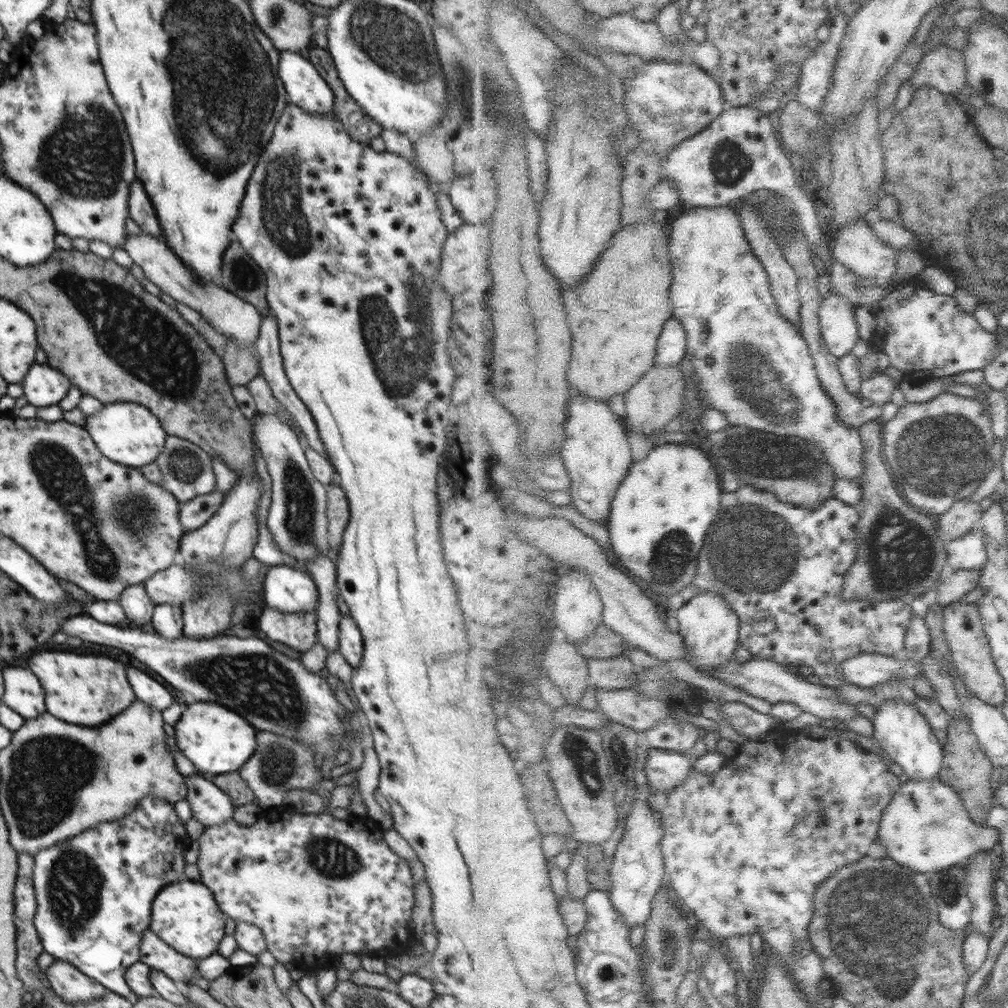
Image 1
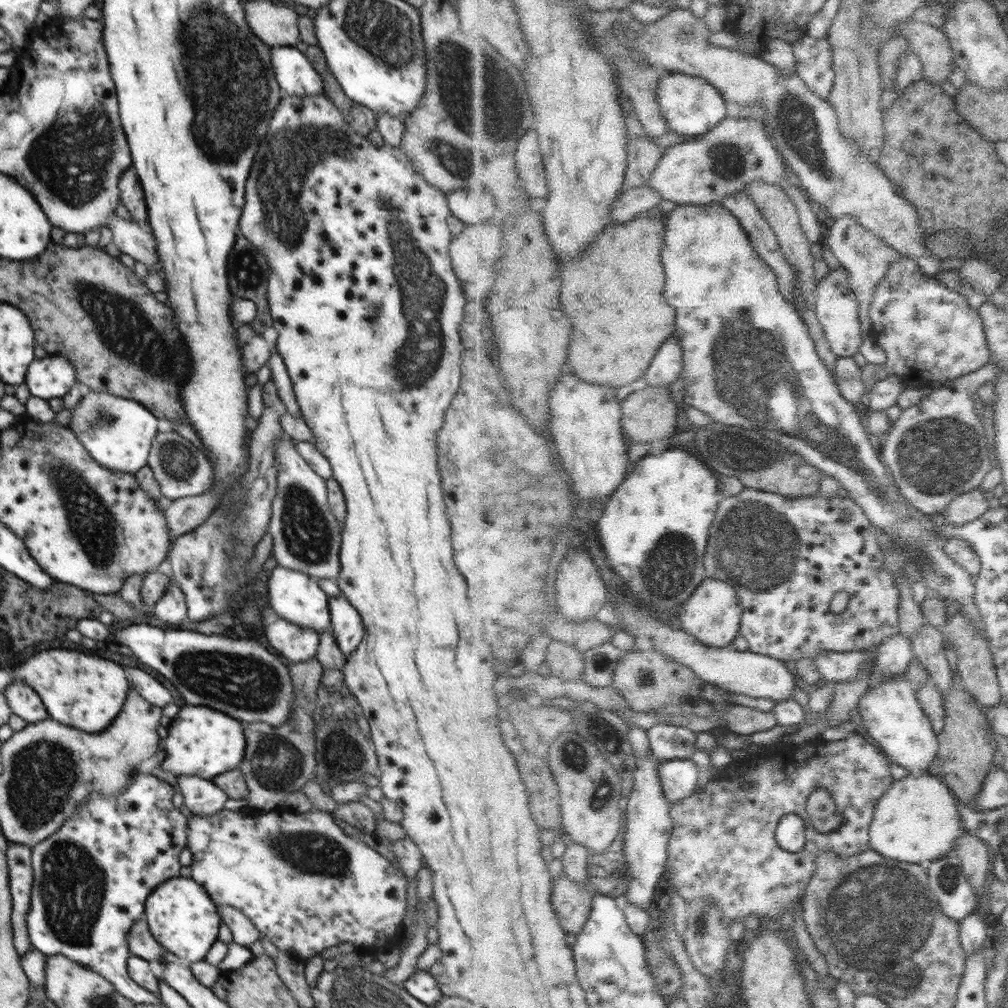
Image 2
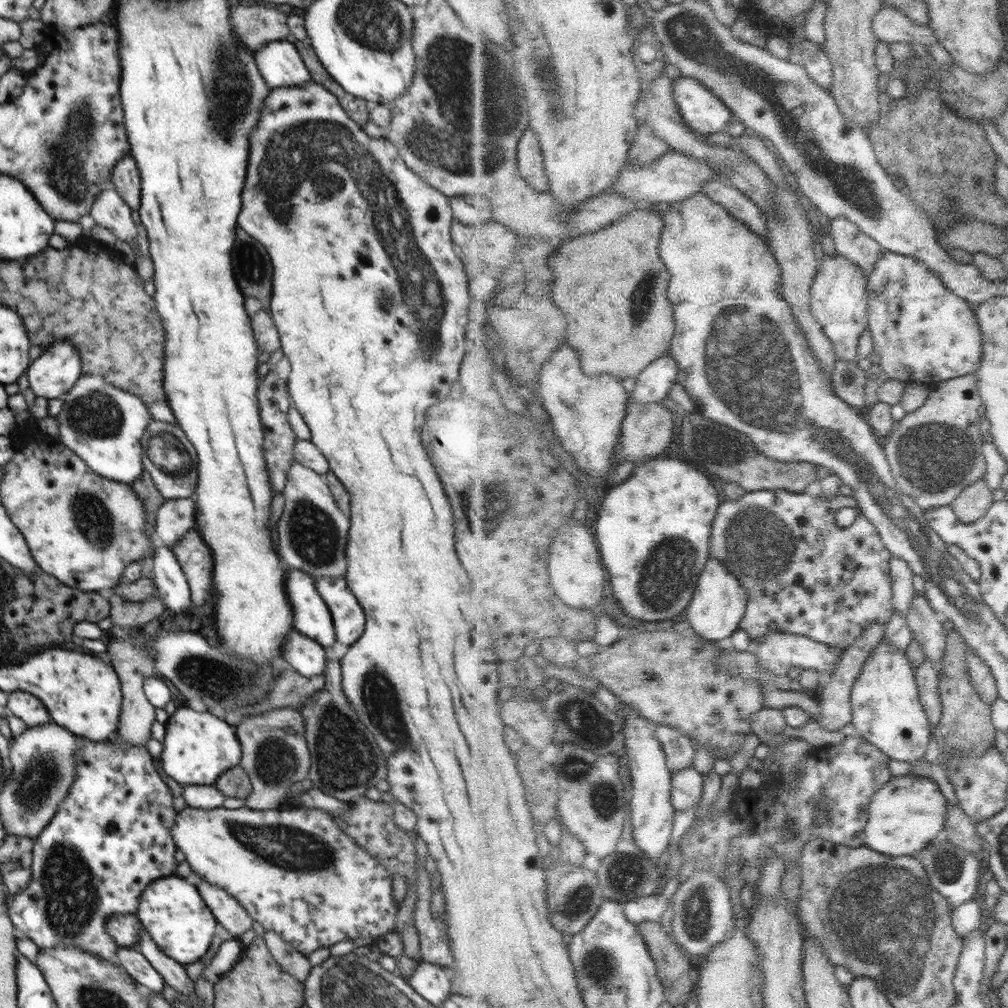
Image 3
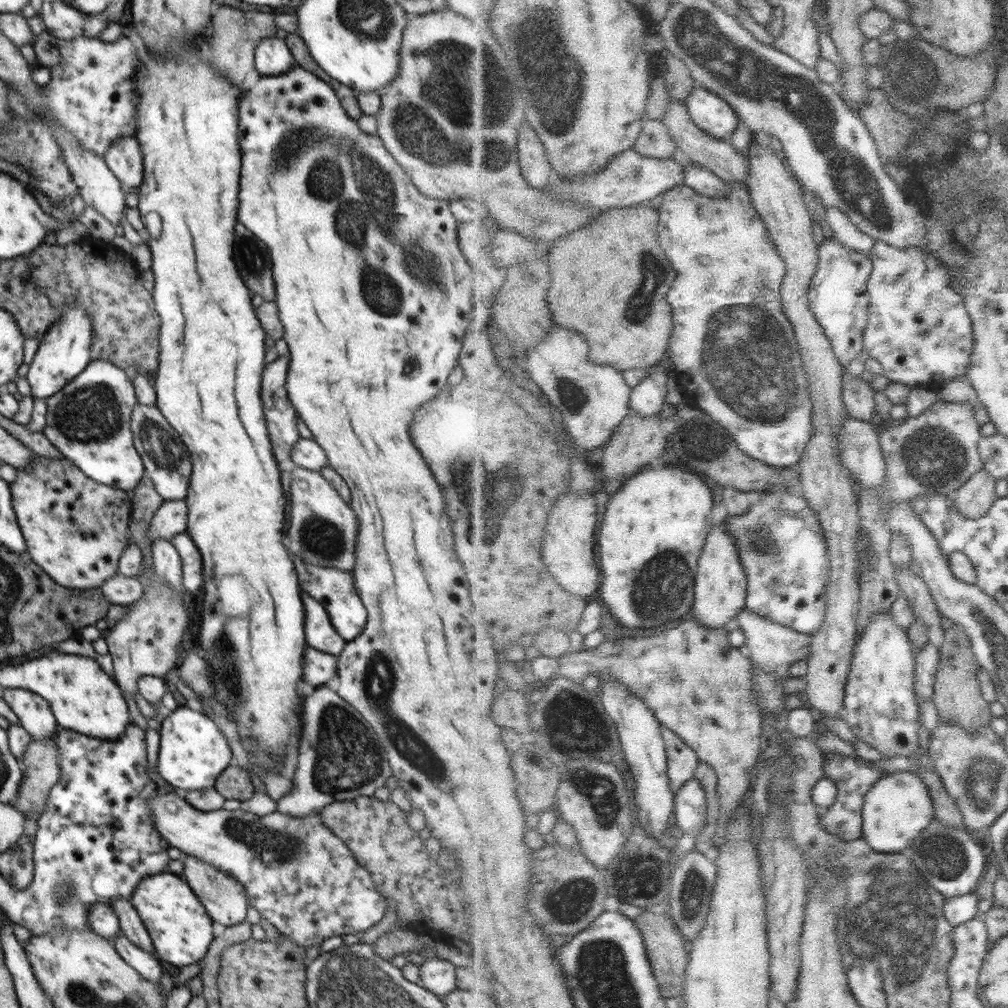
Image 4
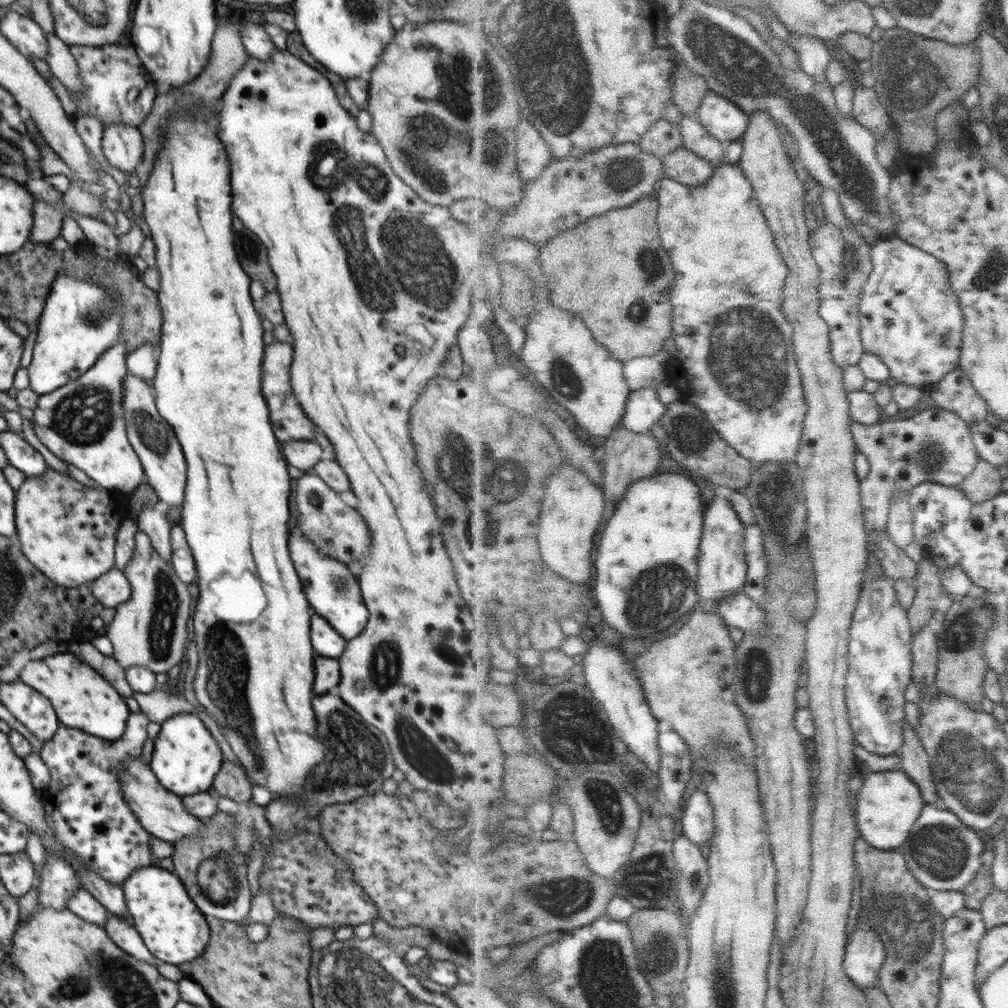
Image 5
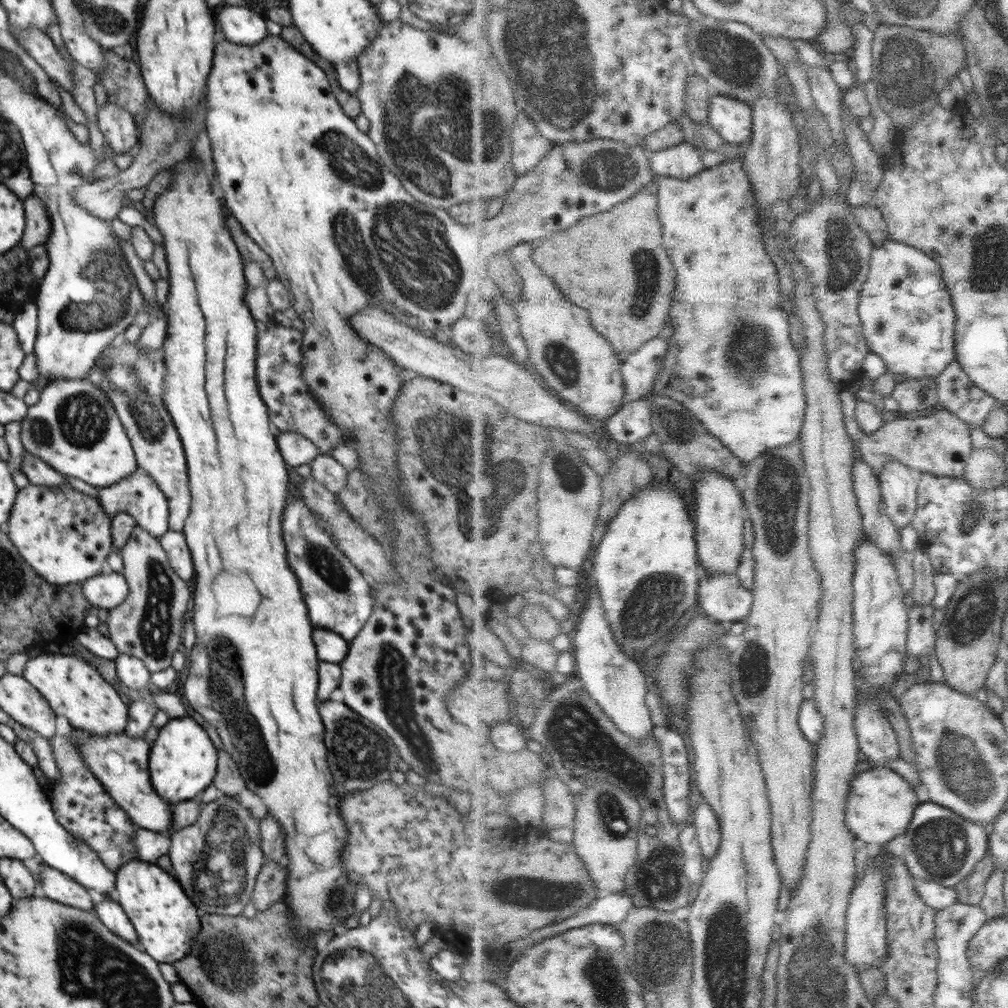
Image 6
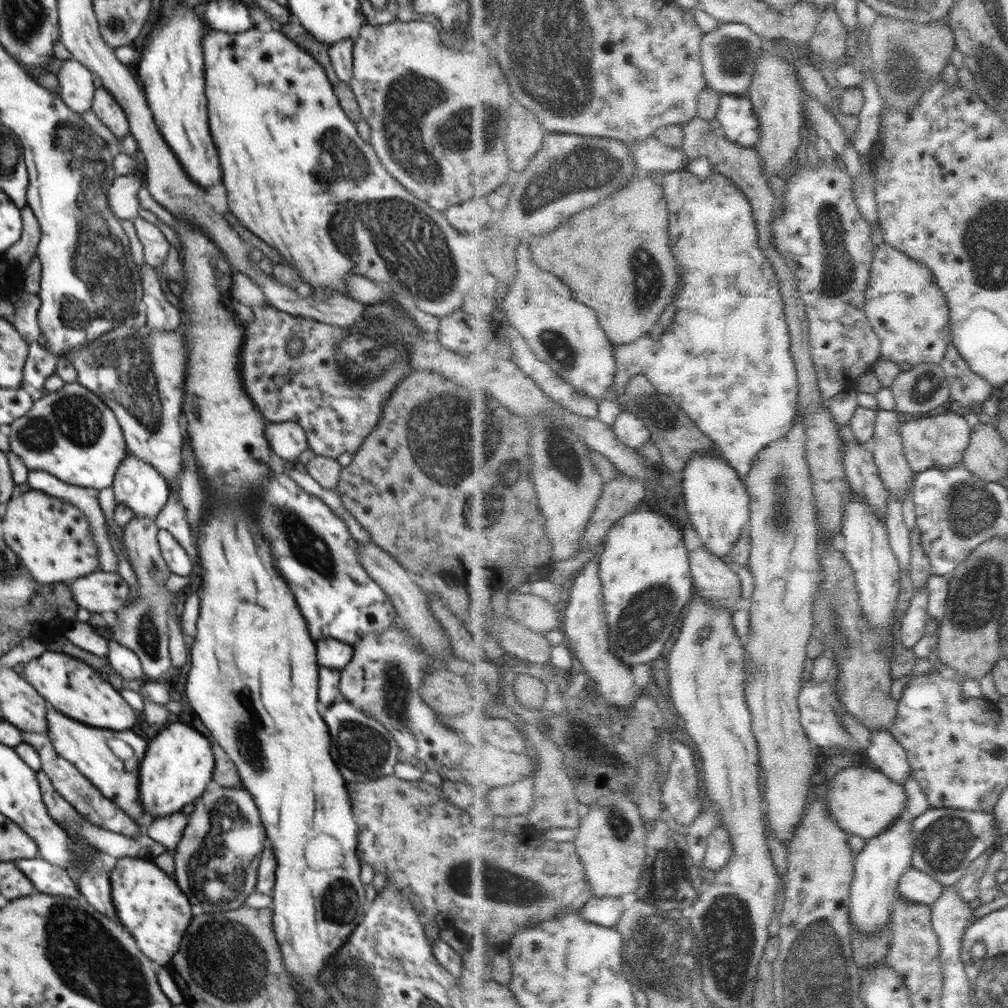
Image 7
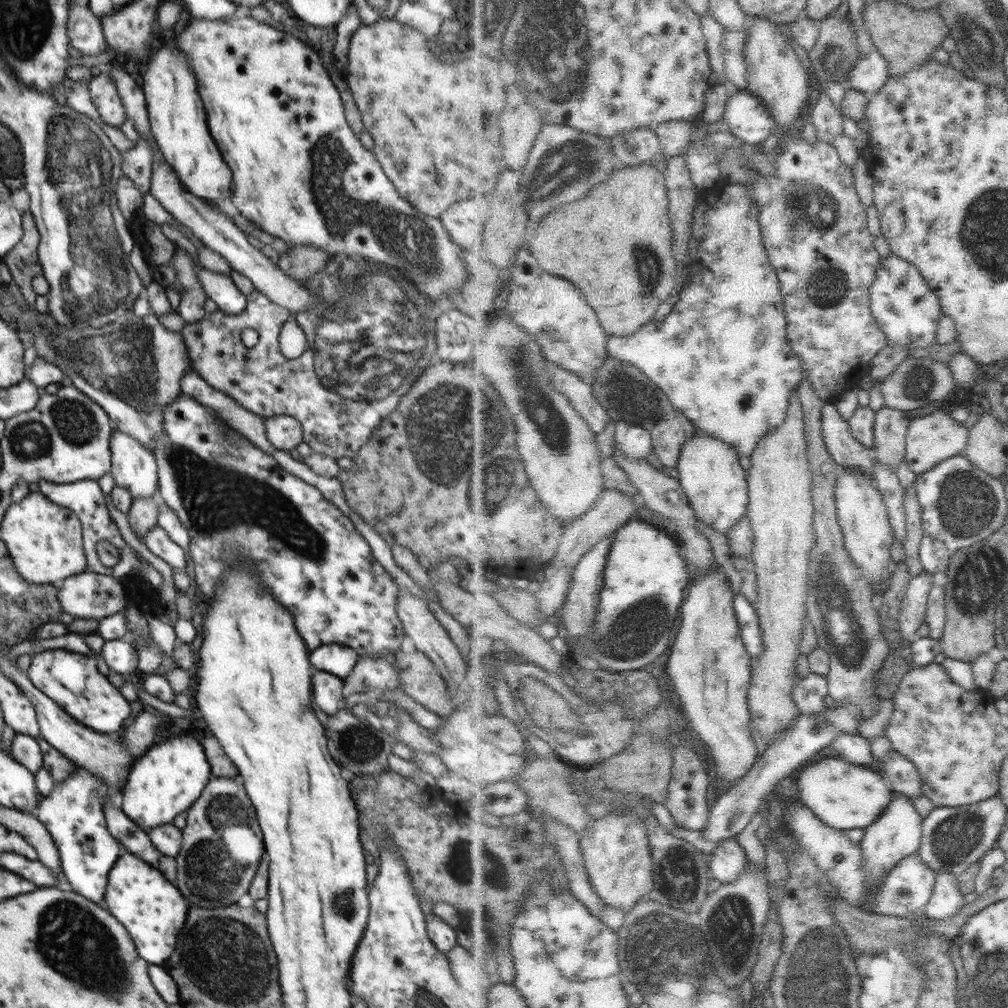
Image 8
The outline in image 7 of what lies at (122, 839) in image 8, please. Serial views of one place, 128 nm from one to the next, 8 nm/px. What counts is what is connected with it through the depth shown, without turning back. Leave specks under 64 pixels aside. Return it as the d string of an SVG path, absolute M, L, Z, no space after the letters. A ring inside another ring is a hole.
M20 730L20 734L21 742L32 745L38 751L41 760L41 769L50 778L50 782L53 784L56 792L64 800L67 800L79 814L88 818L94 826L118 832L124 834L124 836L130 836L130 838L138 838L140 836L140 825L126 811L118 807L116 803L106 798L69 760L62 758L54 750L54 746L52 746L52 742L47 734L24 732L24 730Z

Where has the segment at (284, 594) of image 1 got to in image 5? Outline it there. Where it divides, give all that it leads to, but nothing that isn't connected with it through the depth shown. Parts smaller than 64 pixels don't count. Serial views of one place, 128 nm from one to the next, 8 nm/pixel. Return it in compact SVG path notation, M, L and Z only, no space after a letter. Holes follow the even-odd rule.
M316 612L310 616L310 638L316 654L326 658L339 659L347 645L347 640Z

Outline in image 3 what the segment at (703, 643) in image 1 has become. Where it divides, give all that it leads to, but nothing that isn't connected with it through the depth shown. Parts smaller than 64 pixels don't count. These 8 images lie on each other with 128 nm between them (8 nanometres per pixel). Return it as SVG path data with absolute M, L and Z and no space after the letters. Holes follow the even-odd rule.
M711 555L708 566L702 572L698 584L695 599L692 600L691 607L686 611L687 618L692 626L691 630L704 635L707 639L717 641L735 635L736 631L742 628L751 599L748 589L740 581L740 577L728 567L726 561L716 557L716 555Z

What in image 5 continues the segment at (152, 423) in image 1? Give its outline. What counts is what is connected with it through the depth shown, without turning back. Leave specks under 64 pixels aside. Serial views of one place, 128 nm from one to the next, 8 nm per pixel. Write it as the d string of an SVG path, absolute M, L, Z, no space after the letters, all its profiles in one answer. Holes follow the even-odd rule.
M120 341L102 354L80 378L67 382L54 392L40 395L32 418L34 434L54 456L75 465L74 468L85 472L101 488L118 493L133 492L145 480L145 472L130 444L123 418L123 382L128 374L126 359L126 343Z

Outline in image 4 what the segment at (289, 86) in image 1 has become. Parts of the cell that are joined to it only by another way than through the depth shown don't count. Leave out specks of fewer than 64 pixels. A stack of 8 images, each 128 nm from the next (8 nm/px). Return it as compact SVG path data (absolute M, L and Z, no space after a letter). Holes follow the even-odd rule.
M276 36L263 38L253 52L255 68L260 75L280 75L296 65L285 40Z

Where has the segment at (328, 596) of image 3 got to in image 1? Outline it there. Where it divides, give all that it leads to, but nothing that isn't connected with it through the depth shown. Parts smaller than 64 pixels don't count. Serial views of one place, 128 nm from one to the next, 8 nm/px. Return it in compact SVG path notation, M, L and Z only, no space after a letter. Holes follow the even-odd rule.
M340 615L338 621L339 635L338 644L339 651L344 656L346 662L356 669L360 665L362 655L364 655L363 638L356 624L350 615Z

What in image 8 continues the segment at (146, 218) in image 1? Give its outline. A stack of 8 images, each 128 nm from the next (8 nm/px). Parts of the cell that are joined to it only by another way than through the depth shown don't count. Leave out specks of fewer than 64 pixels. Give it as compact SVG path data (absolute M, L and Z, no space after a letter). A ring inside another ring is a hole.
M102 70L88 83L94 106L104 123L119 128L127 119L126 109L120 100L118 89L110 73Z

